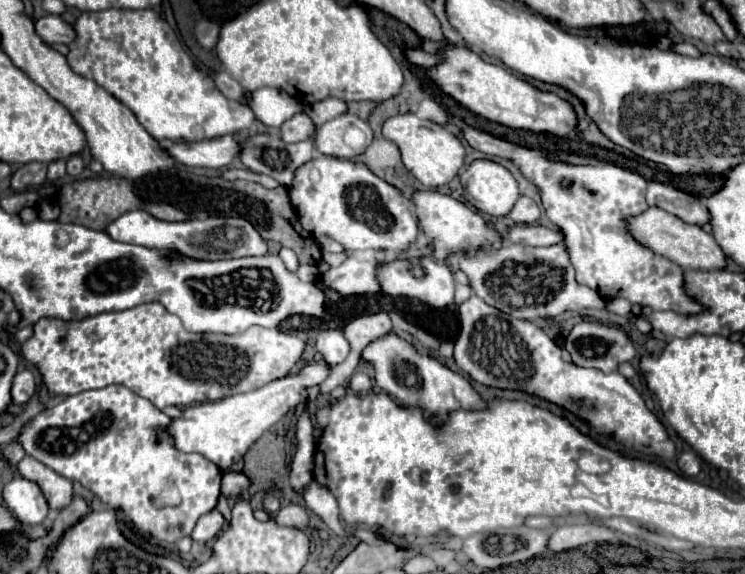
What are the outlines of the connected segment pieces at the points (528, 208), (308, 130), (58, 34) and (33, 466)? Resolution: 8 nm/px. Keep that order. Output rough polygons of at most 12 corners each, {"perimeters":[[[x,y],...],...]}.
{"perimeters":[[[520,197],[510,219],[520,225],[532,225],[540,209],[530,197]],[[296,113],[282,127],[286,143],[316,137],[316,125],[306,113]],[[44,15],[34,27],[46,43],[70,43],[72,25]],[[34,457],[18,473],[40,485],[50,509],[64,509],[74,497],[72,481]]]}

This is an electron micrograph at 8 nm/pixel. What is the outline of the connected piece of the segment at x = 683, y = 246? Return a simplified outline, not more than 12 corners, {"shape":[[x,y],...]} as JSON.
{"shape":[[650,207],[628,219],[642,245],[682,269],[724,269],[726,255],[698,225]]}

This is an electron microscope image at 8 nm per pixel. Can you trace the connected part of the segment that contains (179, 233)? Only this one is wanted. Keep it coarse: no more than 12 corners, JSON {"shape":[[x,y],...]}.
{"shape":[[128,211],[106,233],[212,261],[268,253],[242,217],[170,223]]}

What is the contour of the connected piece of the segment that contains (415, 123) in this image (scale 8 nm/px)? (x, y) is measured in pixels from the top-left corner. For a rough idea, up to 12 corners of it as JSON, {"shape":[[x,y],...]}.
{"shape":[[414,113],[390,117],[382,135],[428,189],[464,167],[462,141]]}

